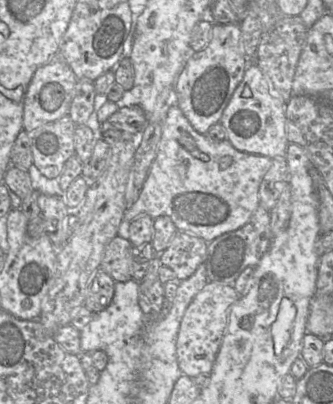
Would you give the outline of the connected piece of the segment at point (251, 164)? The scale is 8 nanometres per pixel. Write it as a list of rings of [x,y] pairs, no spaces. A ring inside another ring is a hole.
[[[172,103],[163,124],[156,157],[137,200],[124,213],[119,234],[124,232],[128,223],[140,214],[147,214],[153,219],[163,215],[169,216],[178,231],[195,235],[208,243],[224,233],[237,230],[249,221],[259,207],[259,187],[272,165],[272,160],[266,156],[241,152],[234,148],[227,139],[213,141],[207,135],[198,133],[179,106]],[[224,156],[232,158],[232,163],[227,168],[221,168],[219,165],[220,159]]]

